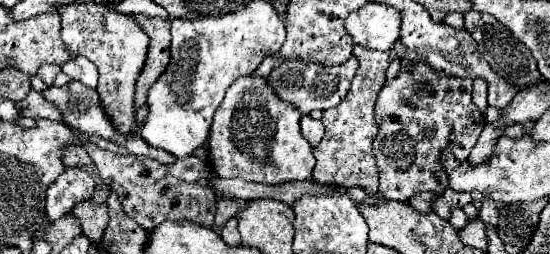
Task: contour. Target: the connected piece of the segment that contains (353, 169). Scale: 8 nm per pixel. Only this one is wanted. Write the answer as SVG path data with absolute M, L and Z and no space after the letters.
M356 44L354 56L358 58L360 68L358 68L358 76L352 80L350 92L338 106L322 112L322 124L326 126L326 134L322 142L314 148L316 166L314 166L312 178L320 184L334 184L334 186L346 186L346 188L362 186L368 192L376 194L378 192L378 168L370 152L372 140L378 132L376 122L374 122L374 102L384 84L384 74L388 68L388 52L370 50L370 48L362 48L360 44Z

